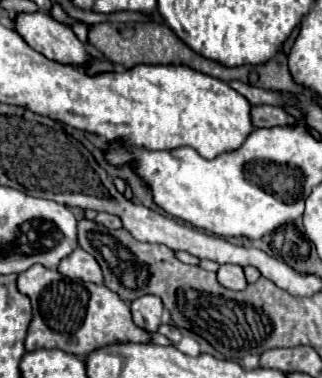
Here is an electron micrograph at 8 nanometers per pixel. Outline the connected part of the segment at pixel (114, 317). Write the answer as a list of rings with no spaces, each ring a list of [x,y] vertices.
[[[37,264],[19,274],[17,288],[29,296],[33,312],[25,338],[27,352],[39,348],[57,348],[83,358],[91,350],[111,342],[149,342],[149,334],[133,324],[127,302],[123,302],[105,284],[69,280],[57,270]]]

